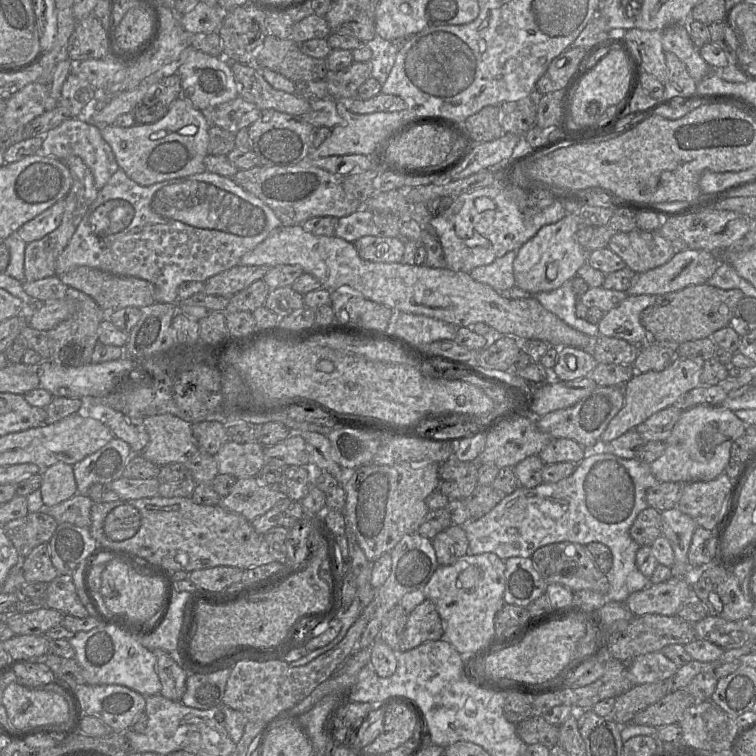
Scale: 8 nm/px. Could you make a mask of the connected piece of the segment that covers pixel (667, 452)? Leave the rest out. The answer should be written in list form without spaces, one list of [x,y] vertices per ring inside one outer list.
[[[698,405],[683,410],[665,441],[663,454],[650,464],[650,470],[658,482],[686,484],[713,480],[724,473],[731,460],[731,446],[747,426],[733,411],[722,407]]]

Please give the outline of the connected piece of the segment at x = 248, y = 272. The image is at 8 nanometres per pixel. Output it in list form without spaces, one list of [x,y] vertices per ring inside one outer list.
[[[238,264],[207,279],[204,282],[203,293],[231,297],[249,287],[253,282],[263,279],[270,268],[272,267],[267,265],[245,266]]]

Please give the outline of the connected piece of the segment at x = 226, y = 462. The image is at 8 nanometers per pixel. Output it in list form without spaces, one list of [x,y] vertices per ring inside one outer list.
[[[228,440],[214,455],[219,474],[229,474],[236,479],[256,477],[265,465],[264,447],[257,441],[237,443]]]

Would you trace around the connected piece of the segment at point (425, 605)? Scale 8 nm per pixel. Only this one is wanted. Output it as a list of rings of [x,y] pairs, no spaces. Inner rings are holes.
[[[425,599],[408,613],[401,638],[400,651],[408,651],[425,641],[444,637],[444,625],[434,603]]]

